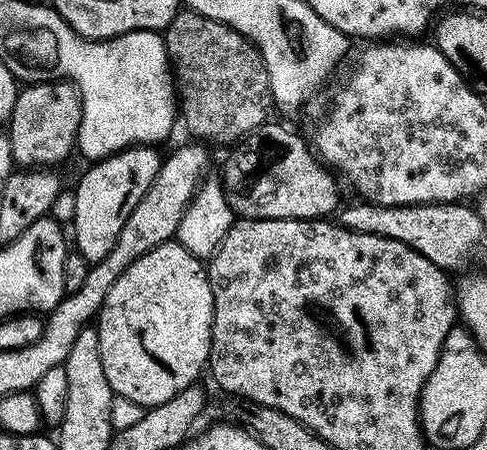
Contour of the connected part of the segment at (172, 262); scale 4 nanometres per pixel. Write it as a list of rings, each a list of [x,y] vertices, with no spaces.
[[[177,240],[166,241],[147,249],[108,291],[102,312],[96,318],[100,360],[104,365],[111,391],[125,401],[143,407],[168,403],[172,395],[191,388],[198,372],[207,368],[212,335],[212,287],[207,266],[193,257]]]

